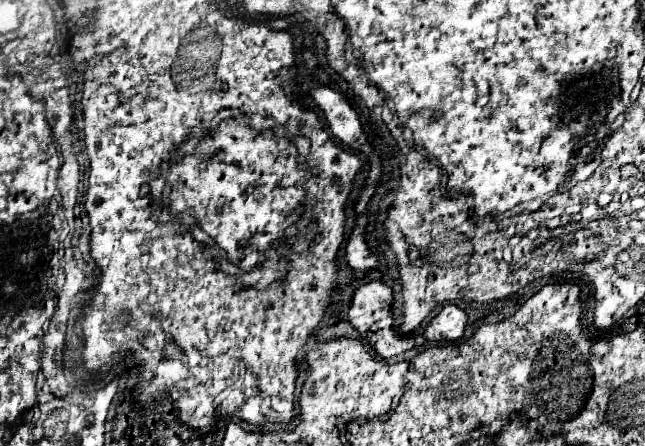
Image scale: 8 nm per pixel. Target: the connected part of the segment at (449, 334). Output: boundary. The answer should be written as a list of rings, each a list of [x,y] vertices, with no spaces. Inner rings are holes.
[[[444,305],[440,315],[432,319],[424,331],[428,341],[456,341],[466,331],[466,313],[456,305]]]

